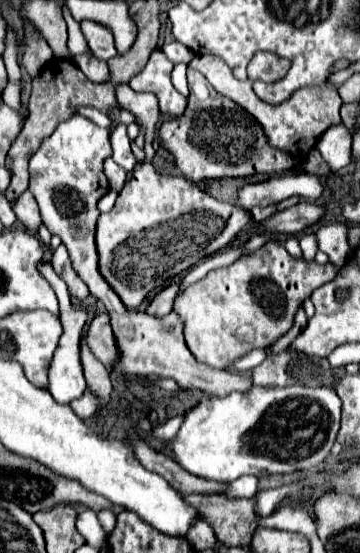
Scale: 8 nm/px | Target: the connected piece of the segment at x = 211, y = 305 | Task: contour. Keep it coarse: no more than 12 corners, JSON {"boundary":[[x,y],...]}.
{"boundary":[[266,243],[174,303],[196,361],[268,347],[332,263]]}

